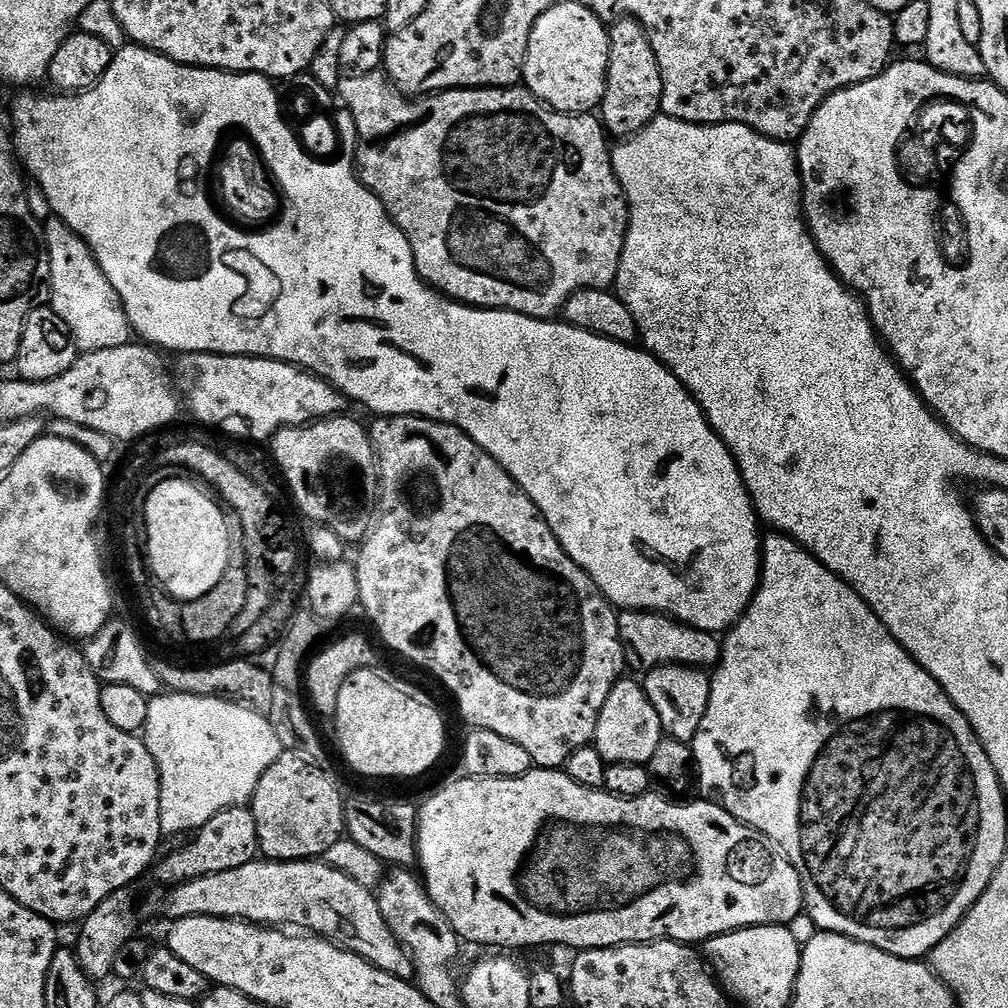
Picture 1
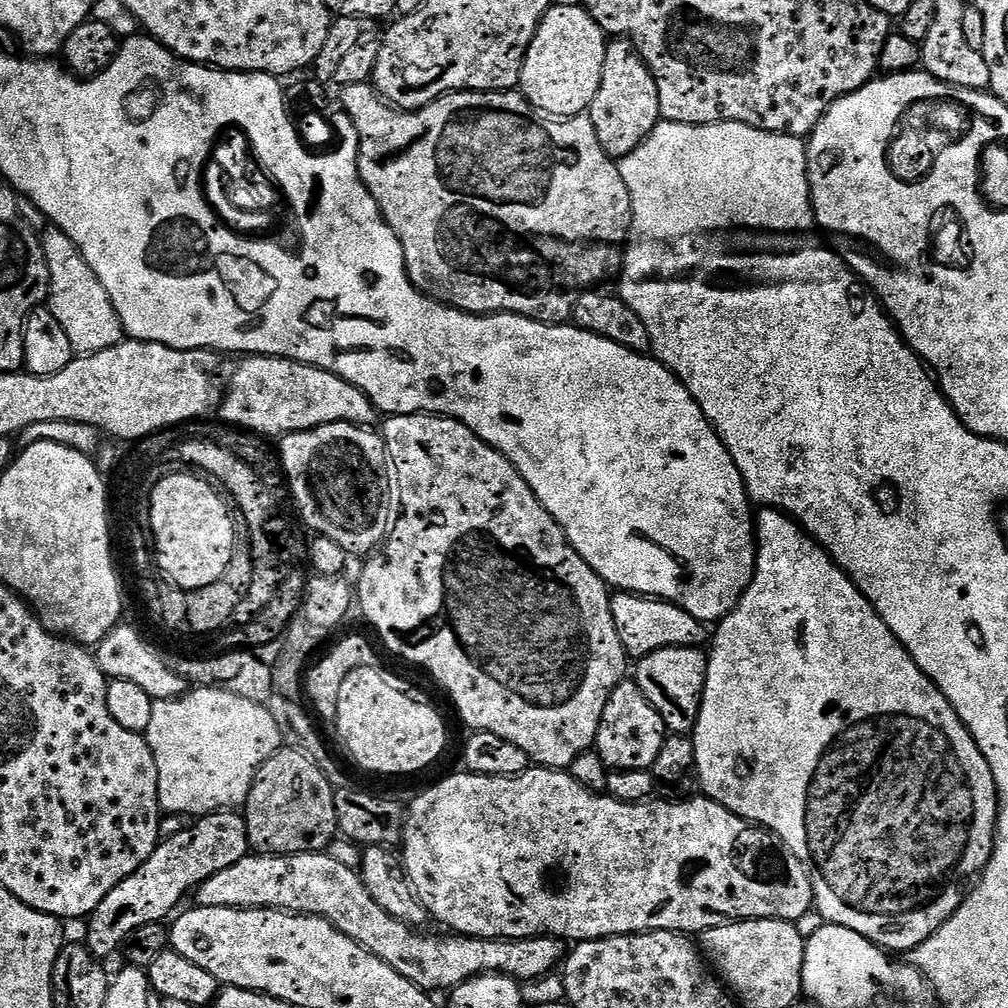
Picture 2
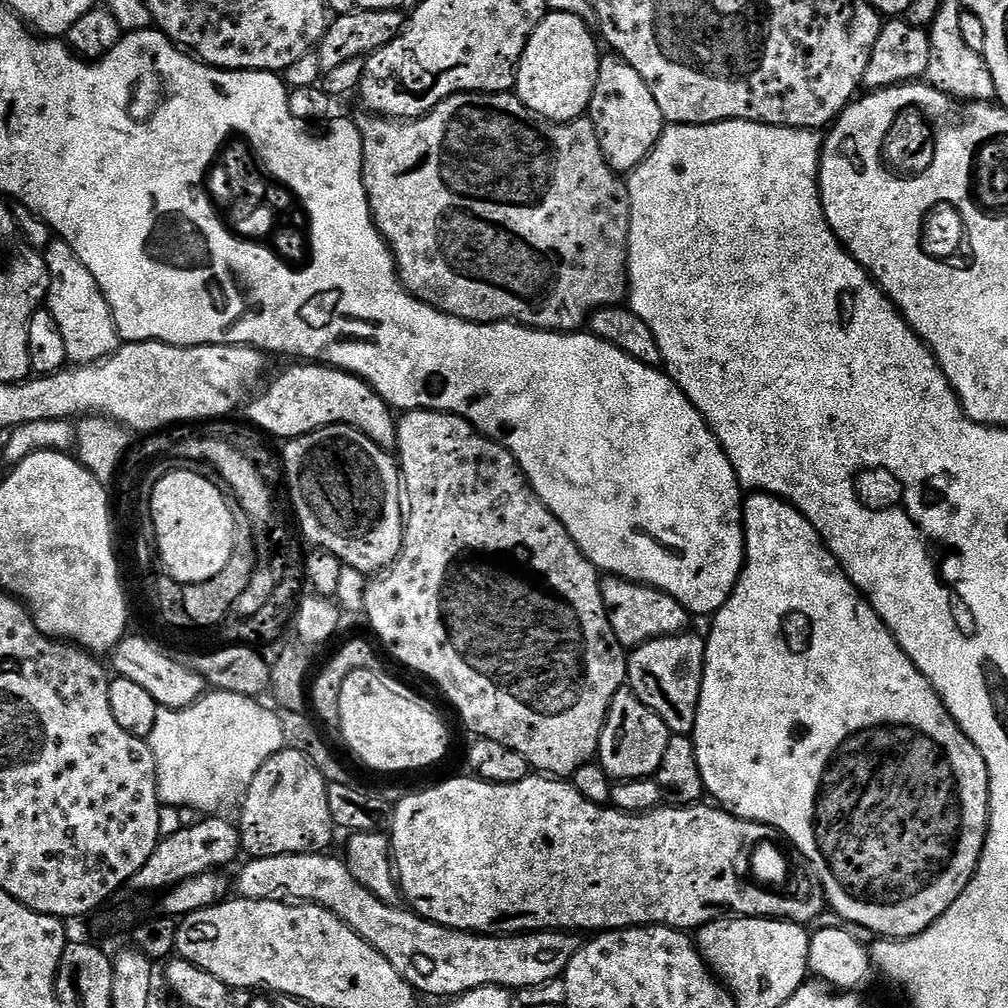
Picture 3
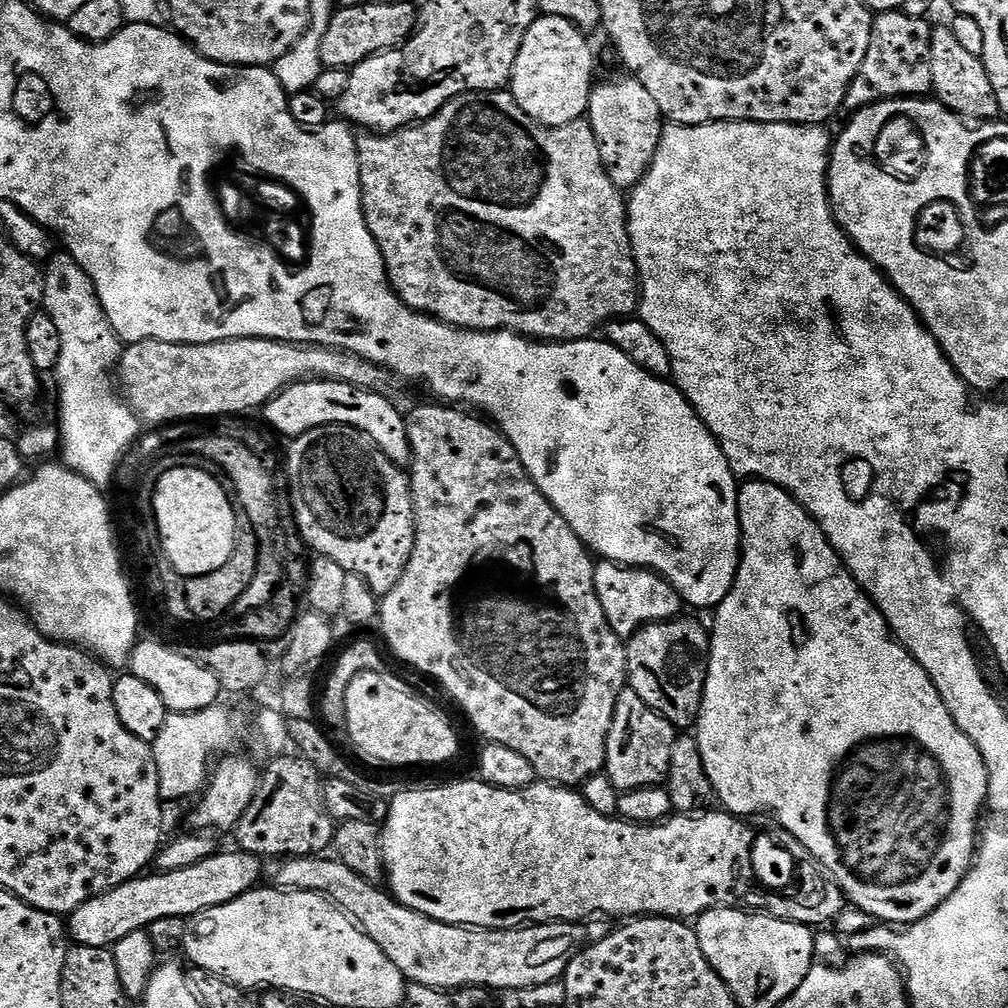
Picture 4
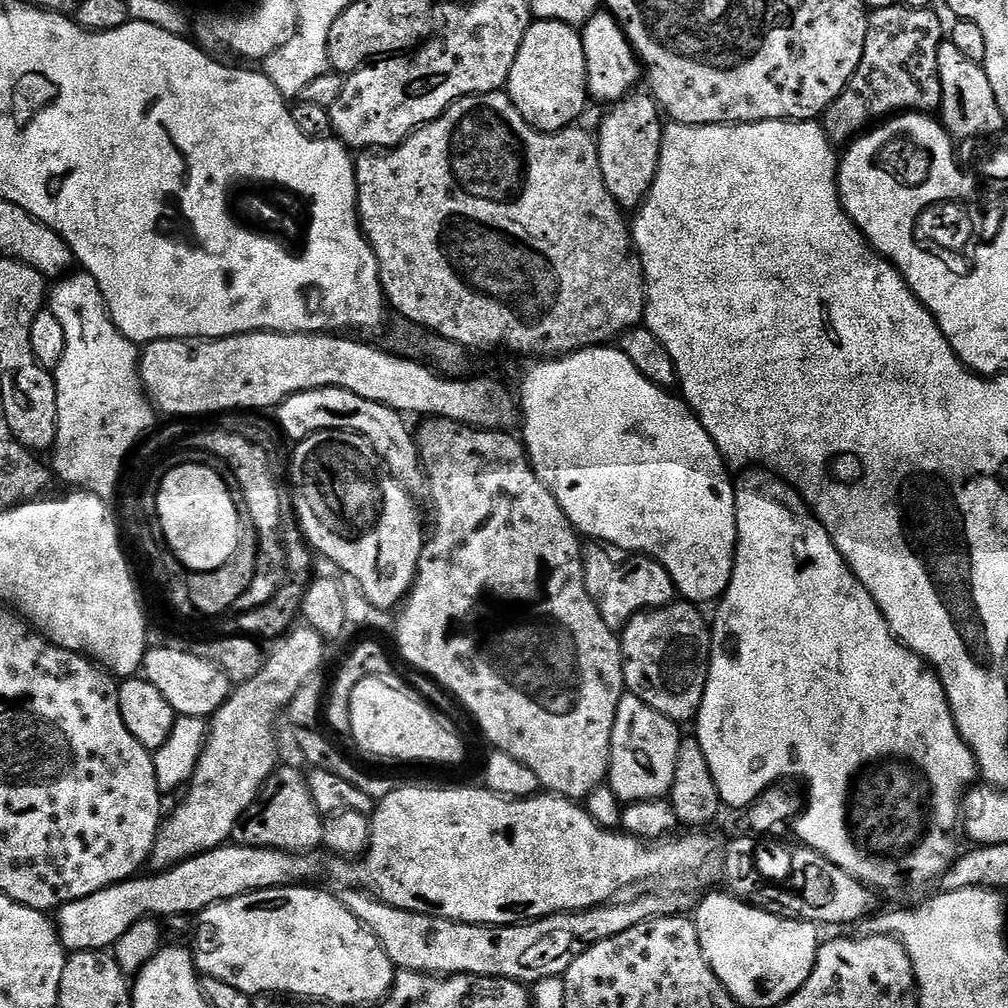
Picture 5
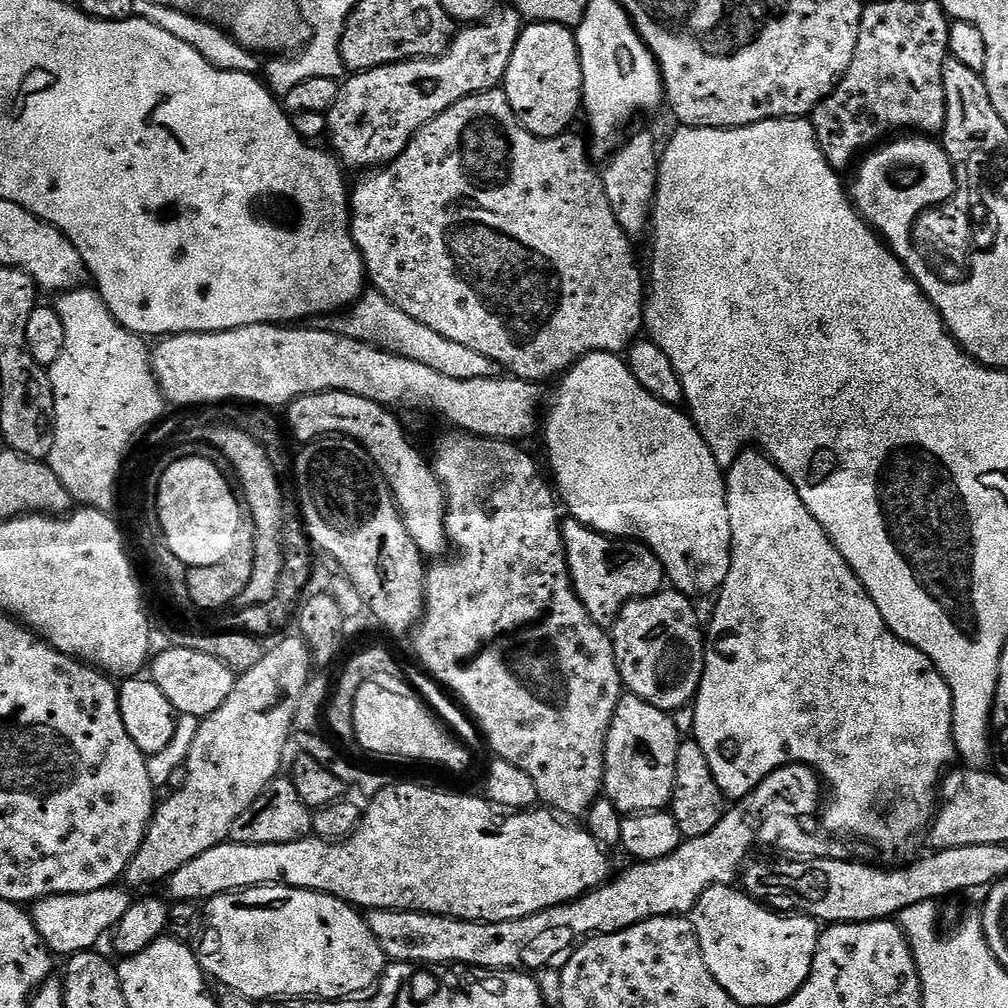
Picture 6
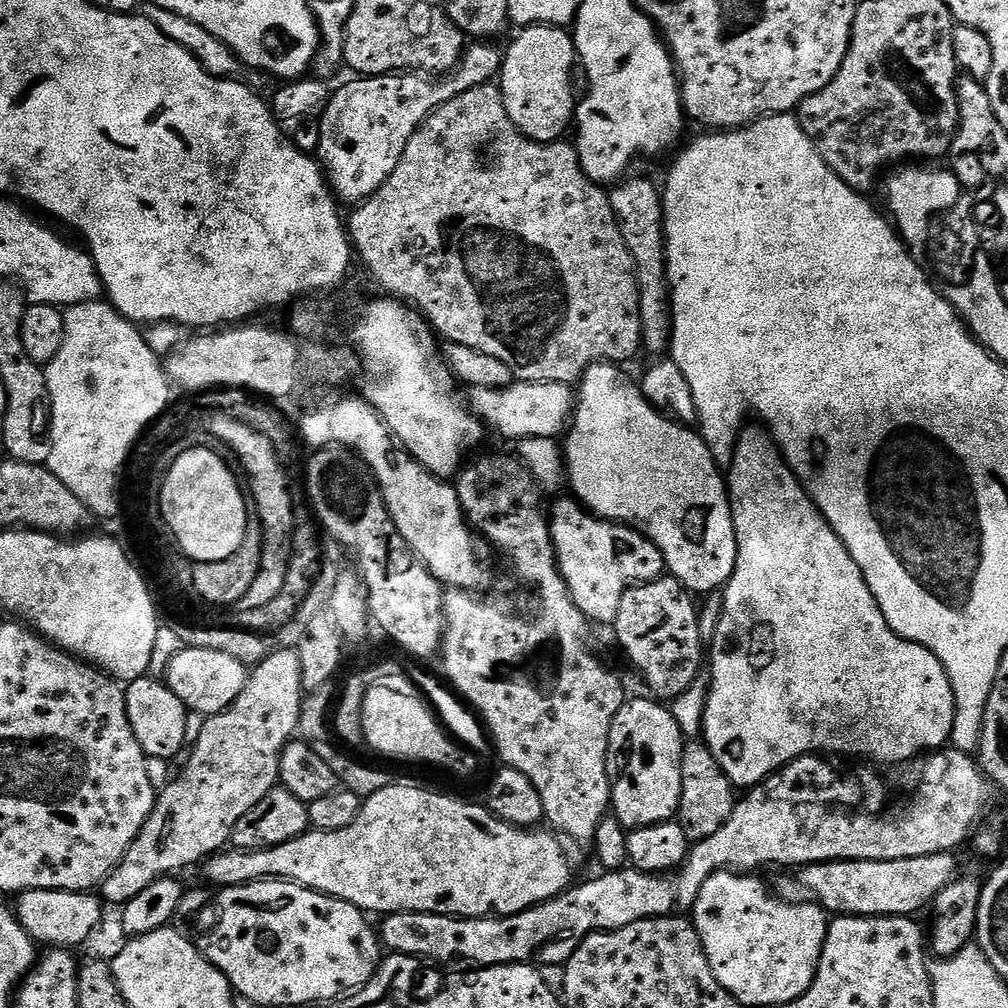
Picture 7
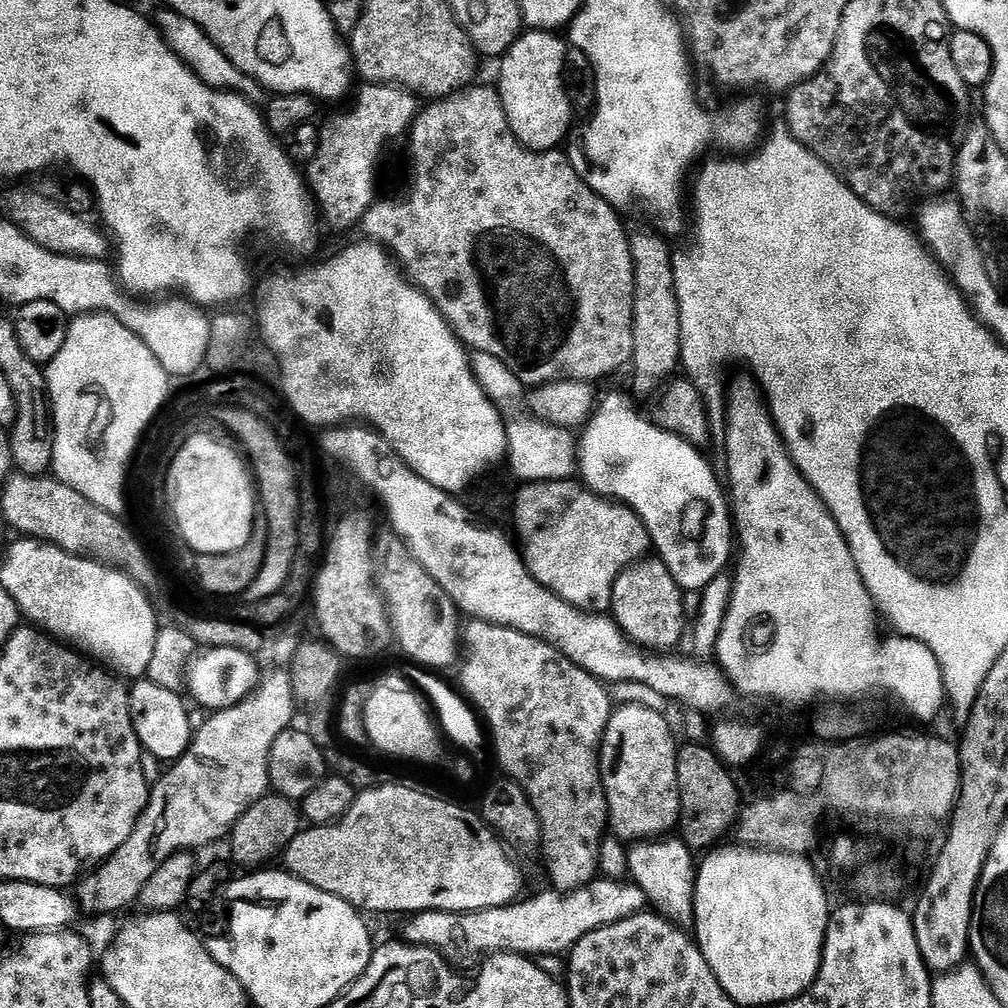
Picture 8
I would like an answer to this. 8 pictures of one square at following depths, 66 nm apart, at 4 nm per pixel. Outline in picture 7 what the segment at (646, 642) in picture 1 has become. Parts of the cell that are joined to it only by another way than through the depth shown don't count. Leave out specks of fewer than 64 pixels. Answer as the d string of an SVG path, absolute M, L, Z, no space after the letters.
M575 498L558 501L553 506L552 512L550 508L550 531L552 533L552 549L556 552L556 564L570 590L572 601L593 625L615 625L618 602L622 600L622 594L626 594L626 590L634 584L659 580L661 576L665 575L666 565L662 550L658 550L658 546L654 546L654 542L648 539L644 533L636 531L629 525L615 520L606 520L589 512Z

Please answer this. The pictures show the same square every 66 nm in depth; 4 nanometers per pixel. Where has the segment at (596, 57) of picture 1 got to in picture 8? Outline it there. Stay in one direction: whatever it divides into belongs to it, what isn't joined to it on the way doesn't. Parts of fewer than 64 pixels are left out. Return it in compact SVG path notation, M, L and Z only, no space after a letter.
M552 30L525 31L499 61L500 101L510 130L529 152L559 149L569 139L568 131L572 128L572 100L564 89L564 63L570 48L556 36L559 35Z

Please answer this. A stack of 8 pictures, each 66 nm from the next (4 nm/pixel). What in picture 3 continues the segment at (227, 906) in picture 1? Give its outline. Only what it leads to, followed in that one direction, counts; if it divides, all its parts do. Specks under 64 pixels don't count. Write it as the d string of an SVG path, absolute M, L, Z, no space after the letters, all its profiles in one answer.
M298 854L297 856L261 856L249 859L249 864L240 872L240 877L234 880L236 888L245 900L278 900L281 897L292 902L306 904L318 904L320 907L330 910L342 923L350 925L356 933L398 974L402 974L404 981L417 993L428 996L444 996L443 998L455 998L464 992L486 986L498 986L509 990L538 987L557 978L563 977L570 958L580 949L582 940L579 935L568 930L549 930L547 932L525 932L523 934L477 934L475 932L457 932L454 928L443 928L441 924L435 924L433 920L425 920L423 916L417 916L415 912L404 906L396 904L384 904L354 874L350 874L348 865L343 859L332 857L332 854Z

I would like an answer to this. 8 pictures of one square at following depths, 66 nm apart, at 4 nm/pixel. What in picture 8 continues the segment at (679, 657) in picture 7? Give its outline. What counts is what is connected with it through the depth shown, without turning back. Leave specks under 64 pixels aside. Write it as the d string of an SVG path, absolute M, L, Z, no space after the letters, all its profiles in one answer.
M646 558L629 568L614 582L611 615L616 625L636 647L652 654L668 654L684 636L685 589L659 558Z

